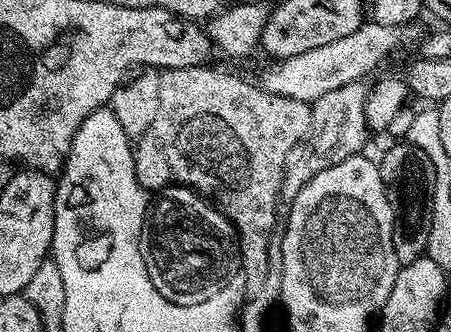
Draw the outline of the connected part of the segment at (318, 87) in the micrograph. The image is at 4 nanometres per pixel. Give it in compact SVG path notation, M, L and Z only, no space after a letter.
M366 20L358 29L351 31L351 35L335 39L335 43L323 43L323 47L315 47L303 55L273 63L259 78L259 84L269 93L312 103L331 91L339 91L339 87L364 82L368 73L375 72L404 43L405 32L404 25L380 25L378 21Z

